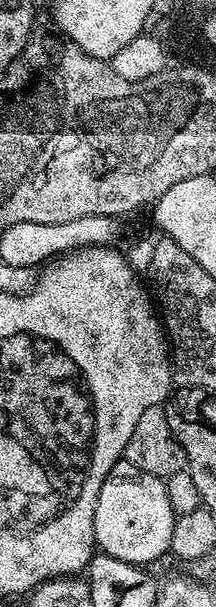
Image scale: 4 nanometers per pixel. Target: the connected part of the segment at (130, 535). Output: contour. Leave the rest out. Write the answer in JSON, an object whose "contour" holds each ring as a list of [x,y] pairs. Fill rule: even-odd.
{"contour":[[[122,458],[99,490],[99,498],[95,502],[93,539],[104,555],[140,566],[169,552],[174,521],[175,514],[171,510],[171,502],[167,502],[164,479],[147,474]]]}

